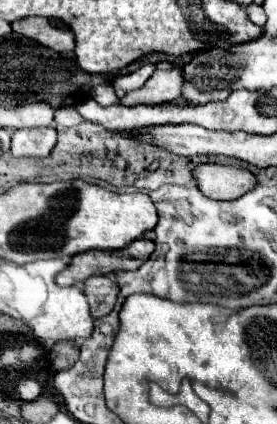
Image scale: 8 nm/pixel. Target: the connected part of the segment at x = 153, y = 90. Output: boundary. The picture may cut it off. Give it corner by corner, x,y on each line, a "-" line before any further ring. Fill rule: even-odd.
155,70
153,76
145,82
143,88
127,92
121,104
137,106
137,104
165,104
165,102
181,102
183,96
183,70

